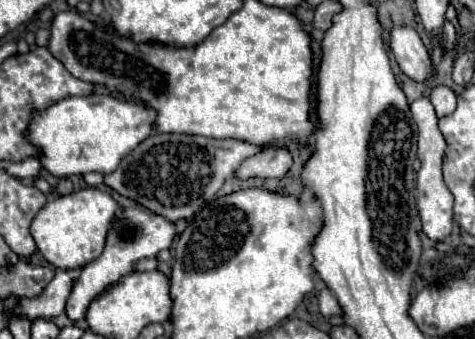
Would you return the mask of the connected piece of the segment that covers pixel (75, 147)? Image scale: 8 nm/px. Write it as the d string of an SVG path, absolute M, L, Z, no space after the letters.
M85 95L85 97L65 97L45 107L43 111L33 111L25 141L35 149L35 157L41 167L53 177L85 175L87 171L111 173L117 169L119 161L139 145L155 123L155 111L133 101L119 101L111 95Z

